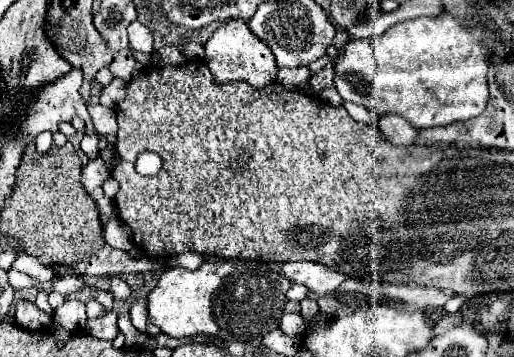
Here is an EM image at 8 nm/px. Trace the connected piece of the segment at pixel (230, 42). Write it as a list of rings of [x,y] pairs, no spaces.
[[[230,20],[222,24],[212,34],[212,38],[204,44],[204,50],[206,50],[206,56],[204,56],[206,66],[210,68],[218,84],[226,84],[232,80],[244,80],[252,84],[254,88],[264,88],[266,84],[276,82],[278,66],[276,66],[274,54],[262,40],[258,40],[258,36],[254,36],[254,32],[248,28],[244,20]]]

